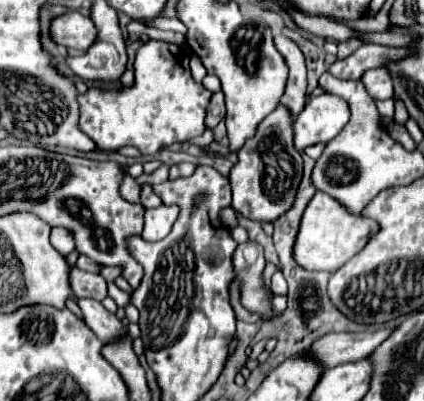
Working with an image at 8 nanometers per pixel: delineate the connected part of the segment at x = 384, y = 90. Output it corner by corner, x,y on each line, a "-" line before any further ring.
381,67
381,69
371,69
367,71
361,81
367,87
367,93
371,93
371,97
379,97
379,99
391,99
393,93
393,77
391,73

